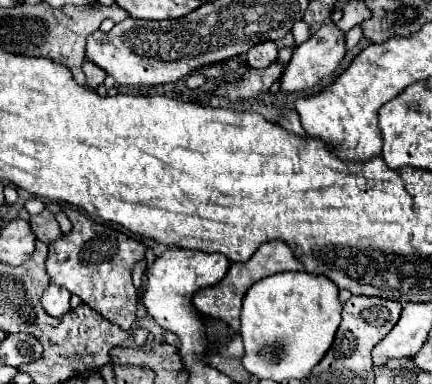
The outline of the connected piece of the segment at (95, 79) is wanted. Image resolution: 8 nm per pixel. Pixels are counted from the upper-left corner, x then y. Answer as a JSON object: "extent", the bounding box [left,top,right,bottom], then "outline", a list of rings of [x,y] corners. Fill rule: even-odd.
{"extent":[83,58,105,90],"outline":[[[85,58],[85,62],[83,62],[83,72],[85,72],[85,78],[87,78],[87,84],[95,90],[103,80],[105,80],[105,72],[103,72],[103,68],[99,68],[97,64],[93,64],[91,60],[87,60]]]}

